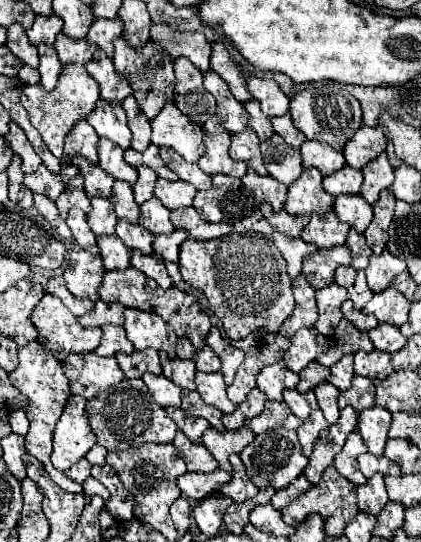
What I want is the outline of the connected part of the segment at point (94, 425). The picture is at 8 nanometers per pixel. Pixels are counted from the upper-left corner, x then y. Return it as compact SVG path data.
M124 378L122 382L118 382L118 386L110 386L110 390L104 390L102 394L90 398L86 412L90 428L96 436L96 444L108 448L110 452L138 448L148 442L166 444L172 442L176 434L174 420L166 416L166 410L158 406L142 380Z

